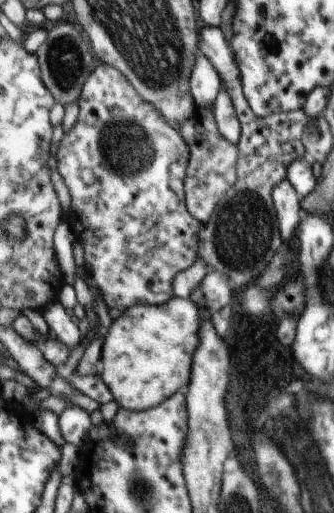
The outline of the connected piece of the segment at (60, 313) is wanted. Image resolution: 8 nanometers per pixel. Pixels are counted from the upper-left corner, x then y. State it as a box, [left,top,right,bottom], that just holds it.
[42,301,84,349]

